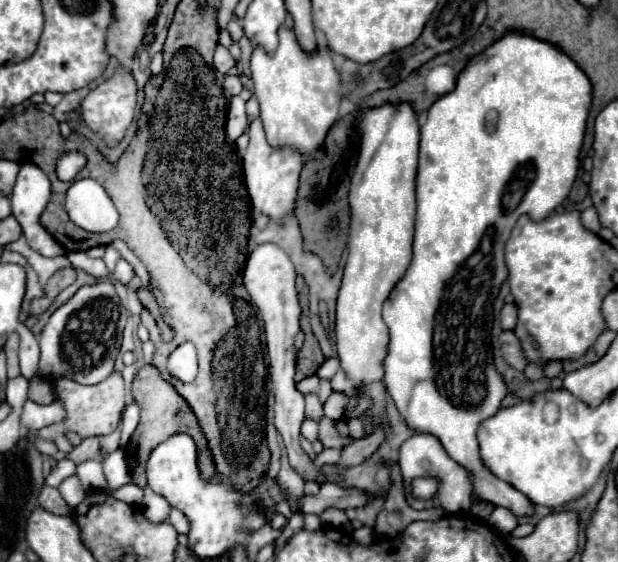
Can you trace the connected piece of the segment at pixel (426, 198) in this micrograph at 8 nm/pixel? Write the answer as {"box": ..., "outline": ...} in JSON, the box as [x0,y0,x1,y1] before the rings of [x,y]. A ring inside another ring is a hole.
{"box":[382,31,592,517],"outline":[[[516,31],[508,33],[504,39],[496,41],[494,45],[490,45],[486,51],[482,51],[480,55],[472,57],[468,61],[468,65],[462,69],[462,73],[458,75],[456,87],[454,91],[446,93],[444,97],[440,97],[426,113],[426,123],[420,127],[420,153],[418,153],[418,175],[416,175],[416,223],[414,223],[414,243],[412,243],[412,261],[410,267],[406,269],[404,277],[396,283],[396,287],[390,291],[388,301],[382,307],[382,317],[390,329],[390,343],[388,343],[388,355],[384,359],[384,383],[386,389],[392,397],[392,401],[398,407],[398,413],[404,417],[406,425],[414,431],[414,433],[426,433],[426,435],[434,435],[442,447],[446,449],[446,453],[460,463],[462,467],[468,467],[468,471],[472,471],[472,483],[474,483],[474,499],[482,499],[482,501],[490,501],[494,505],[506,507],[510,509],[516,517],[530,517],[534,515],[534,505],[532,501],[522,495],[520,491],[516,491],[512,485],[496,479],[482,463],[478,457],[478,441],[476,441],[476,429],[482,421],[490,419],[498,409],[502,399],[506,397],[508,389],[504,383],[504,377],[496,371],[494,365],[494,349],[492,349],[492,305],[498,297],[500,285],[506,281],[508,277],[508,267],[504,261],[504,245],[508,241],[508,235],[512,231],[512,227],[516,225],[520,215],[528,215],[532,221],[544,221],[548,219],[554,209],[568,197],[572,183],[576,179],[578,173],[578,155],[580,155],[580,147],[582,147],[582,139],[584,139],[584,129],[586,129],[586,117],[590,111],[590,103],[592,103],[592,85],[588,81],[588,77],[576,67],[576,63],[572,63],[572,59],[568,59],[568,55],[564,55],[560,49],[556,49],[554,45],[534,39],[530,35],[520,35]]]}

